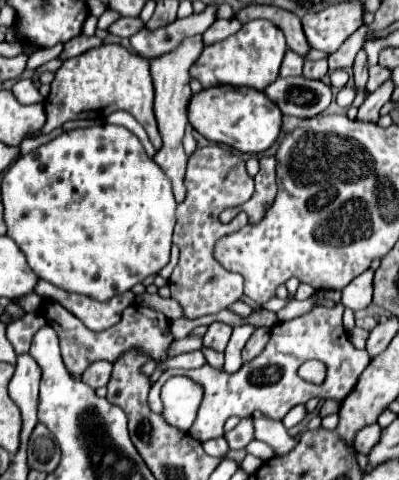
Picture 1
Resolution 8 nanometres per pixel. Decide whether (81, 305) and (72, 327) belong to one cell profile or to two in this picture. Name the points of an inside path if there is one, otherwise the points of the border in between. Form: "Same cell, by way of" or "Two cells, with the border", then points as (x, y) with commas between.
Two cells, with the border (45, 300), (59, 303), (59, 305), (62, 305), (67, 311), (78, 317), (93, 331), (104, 331), (114, 327), (122, 319), (123, 311), (134, 302)

